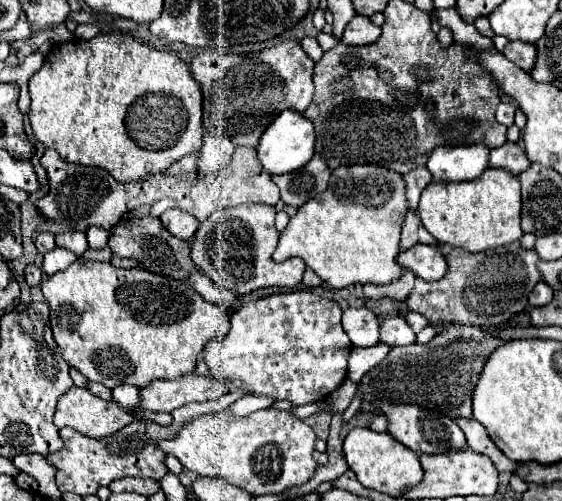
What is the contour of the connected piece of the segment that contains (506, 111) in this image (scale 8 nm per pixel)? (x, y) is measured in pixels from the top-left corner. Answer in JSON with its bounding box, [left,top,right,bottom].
[496,102,516,126]

